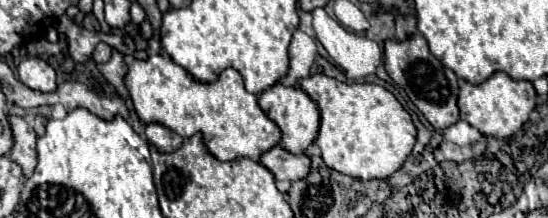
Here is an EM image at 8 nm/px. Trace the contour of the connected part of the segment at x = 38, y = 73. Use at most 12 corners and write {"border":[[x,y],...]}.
{"border":[[41,58],[19,64],[19,80],[31,90],[53,92],[55,70]]}

